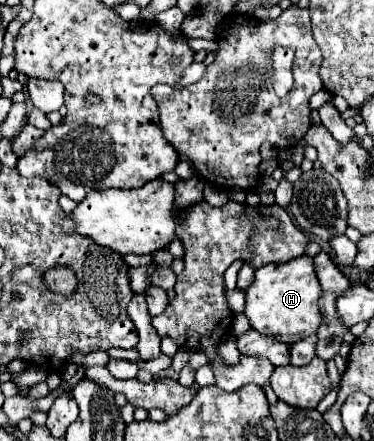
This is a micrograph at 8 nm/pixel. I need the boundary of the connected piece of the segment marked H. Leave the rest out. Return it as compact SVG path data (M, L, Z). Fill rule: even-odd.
M298 256L282 266L260 266L256 268L256 278L250 288L246 288L246 318L250 326L266 336L272 336L280 342L292 344L306 336L316 334L322 314L318 308L318 298L322 296L322 288L318 286L318 278L314 272L314 264L310 256Z

